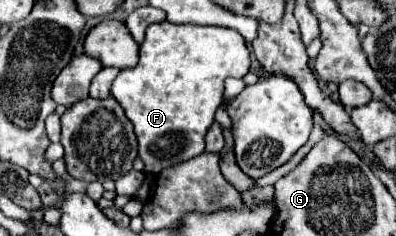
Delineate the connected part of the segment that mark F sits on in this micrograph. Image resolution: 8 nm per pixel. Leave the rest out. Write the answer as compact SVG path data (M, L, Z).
M159 22L159 24L151 24L147 28L147 34L145 34L145 42L141 44L139 48L139 62L137 66L133 68L125 68L119 72L119 76L115 78L113 82L113 88L111 88L111 96L123 106L125 110L125 116L133 122L135 126L135 134L137 134L137 140L139 140L139 158L145 162L145 172L147 174L159 174L163 168L167 166L175 166L179 162L185 162L193 156L199 156L203 150L205 150L205 132L209 130L209 126L213 124L213 114L215 110L219 108L219 104L223 102L223 82L225 78L229 76L235 76L235 78L243 78L247 72L249 72L249 50L247 46L243 44L243 36L233 30L233 28L225 28L225 26L195 26L195 24L171 24L171 22Z

